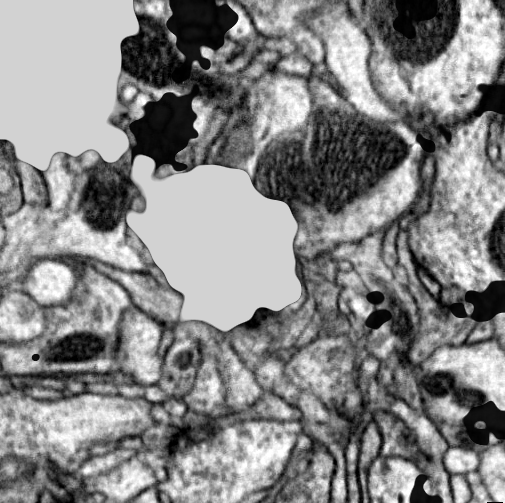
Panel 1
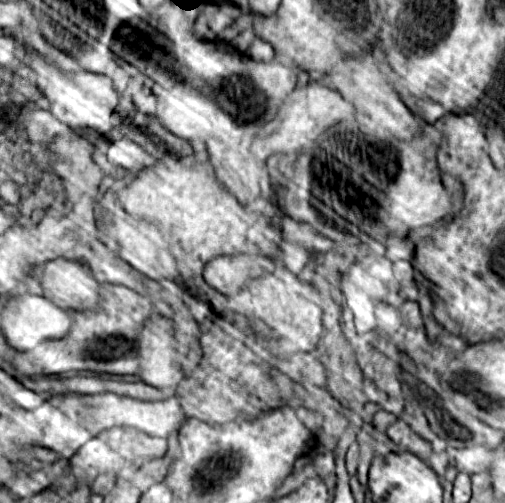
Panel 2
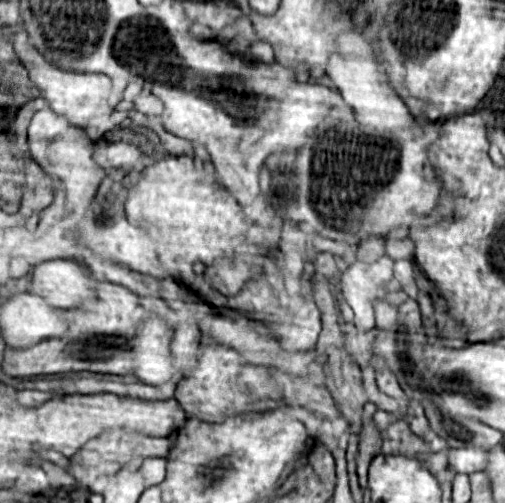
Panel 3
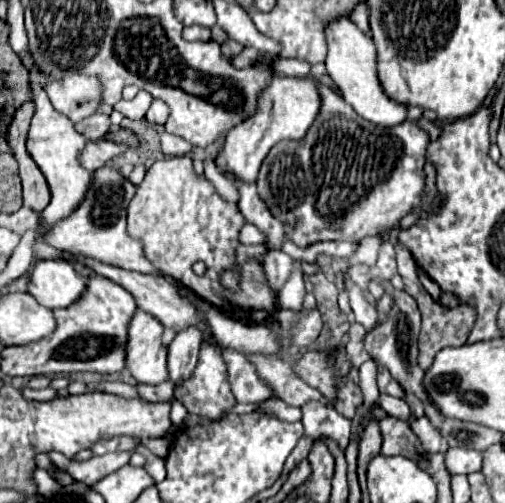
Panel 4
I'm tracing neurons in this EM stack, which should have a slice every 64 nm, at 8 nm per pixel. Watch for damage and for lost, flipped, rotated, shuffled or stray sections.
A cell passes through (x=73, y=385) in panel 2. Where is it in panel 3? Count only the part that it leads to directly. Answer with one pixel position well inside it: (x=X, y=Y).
(x=93, y=385)

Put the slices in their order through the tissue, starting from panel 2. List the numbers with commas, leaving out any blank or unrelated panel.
2, 3, 4, 1

